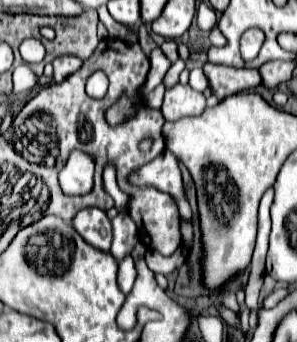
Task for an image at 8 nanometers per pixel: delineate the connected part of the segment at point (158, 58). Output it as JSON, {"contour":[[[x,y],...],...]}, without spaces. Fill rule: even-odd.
{"contour":[[[159,47],[153,49],[149,61],[151,61],[151,69],[149,69],[149,75],[147,75],[145,85],[141,87],[141,95],[151,93],[151,91],[153,91],[153,89],[163,81],[165,73],[167,73],[169,67],[171,67],[171,61],[165,57],[165,53],[163,53]]]}

